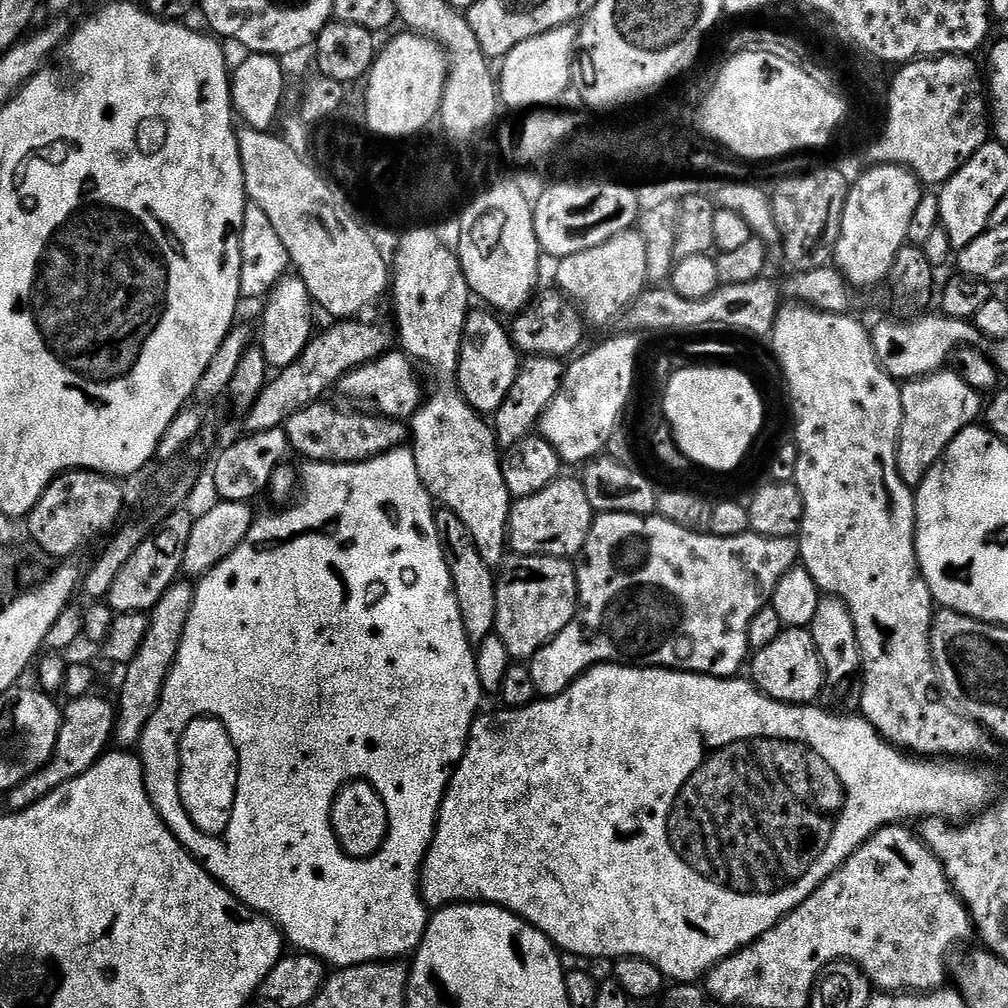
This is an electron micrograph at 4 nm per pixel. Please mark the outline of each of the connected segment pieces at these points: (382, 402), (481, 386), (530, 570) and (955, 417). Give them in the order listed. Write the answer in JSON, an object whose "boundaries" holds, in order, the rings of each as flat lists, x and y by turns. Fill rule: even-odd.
{"boundaries":[[[389,350,378,359,347,372,338,385,339,399,360,410,371,410,381,417,401,422,411,421,426,399,420,385,421,373,411,356,403,350],[416,371,418,373,416,373],[344,399,344,400,343,400]],[[469,311,464,323,460,369,456,371,456,382,465,402,475,412,495,414,502,406,502,402,506,402,506,394,510,394,514,378,518,378,522,356,512,344,511,331,500,321,503,319,495,311,483,311]],[[513,555,503,565,503,576,496,582,495,635,506,642,513,661,528,662,542,646,562,634,578,615,580,591,576,581,576,565,562,556]],[[941,370,920,380,907,381,900,389,900,397,902,430,896,447,898,474,908,488,915,490,920,487,929,470,940,461,940,455,946,446,950,446,950,442,954,442,956,435,977,423,982,412,982,396,955,370]]]}

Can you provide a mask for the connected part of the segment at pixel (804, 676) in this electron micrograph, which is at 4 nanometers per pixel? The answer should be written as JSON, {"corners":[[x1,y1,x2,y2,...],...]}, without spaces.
{"corners":[[785,628,778,638,774,638,774,642,770,642,770,646,755,649,750,660,750,672,751,668,751,683,779,704,808,706,819,701,816,699,824,692,824,663,814,646,812,633,807,628]]}

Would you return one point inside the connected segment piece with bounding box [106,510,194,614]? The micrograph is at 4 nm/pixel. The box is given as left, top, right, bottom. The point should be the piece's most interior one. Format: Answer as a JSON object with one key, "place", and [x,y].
{"place":[152,569]}

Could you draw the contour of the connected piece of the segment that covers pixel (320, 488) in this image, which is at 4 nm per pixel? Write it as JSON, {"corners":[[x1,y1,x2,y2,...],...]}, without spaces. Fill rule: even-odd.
{"corners":[[411,447,396,448,393,452,387,452,381,456,376,456,373,460,363,460,357,464,308,462,303,466,305,467,304,473,301,476,299,473,298,480,299,483,301,480,308,487,304,492,304,500,298,501,293,508,288,508,285,512,272,512,269,516,257,515,253,519,250,534,246,534,246,538,234,550,234,554,227,556,218,567,211,568,207,576,195,585,194,606,190,610,190,618,186,622,186,634,182,634,182,646,178,650,178,658,170,670,170,678,166,678,166,686,162,690,162,698,158,702,158,710,154,710,154,718,150,718,150,722,146,722,146,730,138,745,138,755,140,765,144,767,144,789,148,791,152,805,160,811,160,817,166,822,166,826,180,839,181,846,192,853,204,865,210,875,219,884,223,884,227,892,236,895,252,911,267,916,284,933,285,941,291,947,292,944,296,947,293,949,309,956,316,956,319,960,331,965,333,969,339,970,341,968,353,968,359,964,396,962,404,958,400,956,406,955,407,952,408,955,415,953,416,949,420,947,420,937,428,929,430,919,430,909,424,903,424,897,420,895,420,869,424,867,424,856,428,853,428,848,436,837,436,821,440,819,440,807,444,805,448,784,452,780,452,774,456,767,460,765,460,759,464,757,472,724,481,711,482,693,478,682,474,645,462,626,462,614,458,610,458,598,454,594,454,582,450,578,450,570,446,566,446,558,444,557,444,547,438,534,437,509,434,507,432,495,426,491,422,478,418,474,418,466],[200,712,220,712,220,716,224,716,224,724,228,724,228,732,232,732,232,740,236,740,236,748,240,748,240,772,244,772,244,785,238,786,238,792,232,792,232,788,228,788,228,792,224,792,224,788,220,788,220,796,216,796,216,804,212,804,212,812,216,812,216,816,196,816,196,784,184,784,184,788,180,788,180,772,184,772,184,780,188,780,188,776,192,776,192,780,196,780,196,764,184,764,184,768,180,768,180,756,176,756,176,748,180,748,180,744,176,744,176,740,180,740,180,732,184,732,184,724,188,724,188,720,192,720,192,716,200,716],[348,776,372,776,372,780,376,780,376,784,380,784,380,792,384,792,384,796,388,796,388,808,392,808,392,840,388,840,388,848,384,848,384,856,376,856,376,860,372,860,372,864,352,864,351,858,340,856,340,852,336,852,336,840,332,840,332,832,328,832,328,804,332,804,332,784,340,784,340,780,348,780],[220,816,228,816,228,820,232,820,232,824,228,824,228,828,224,828,224,832,220,832]]}

